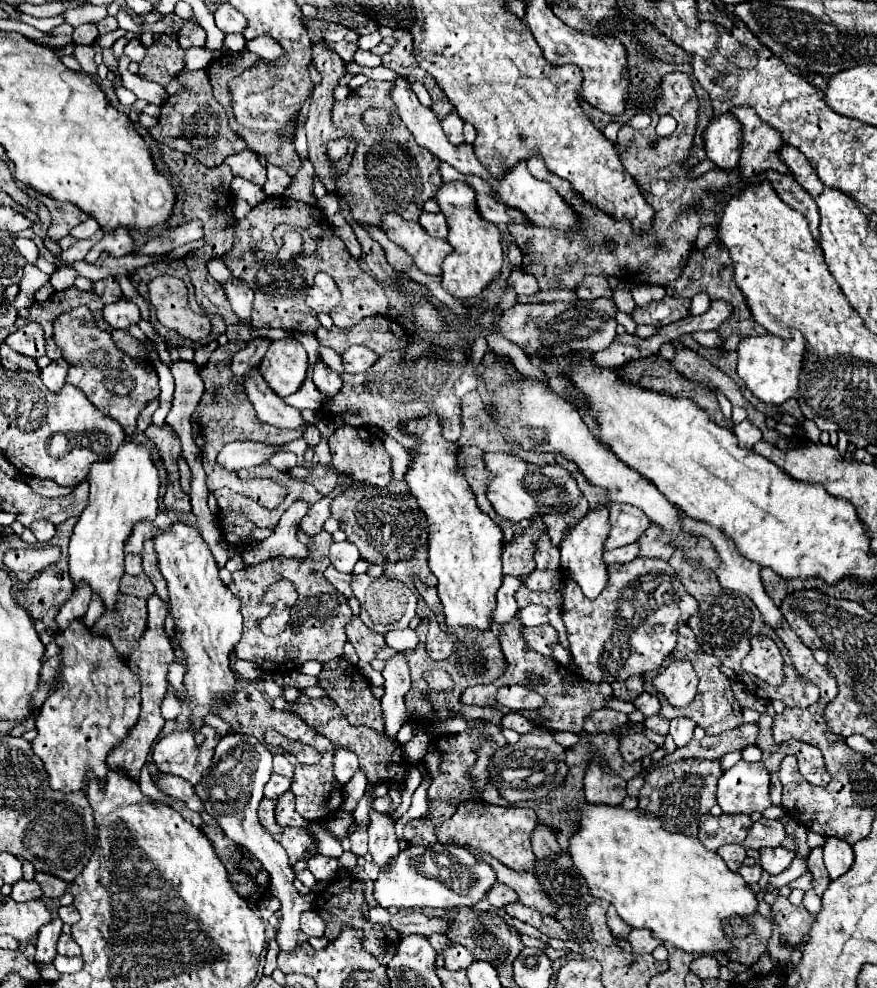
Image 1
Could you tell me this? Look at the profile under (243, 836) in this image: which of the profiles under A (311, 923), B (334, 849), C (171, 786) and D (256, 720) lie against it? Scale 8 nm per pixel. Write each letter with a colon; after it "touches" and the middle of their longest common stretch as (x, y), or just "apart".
A: touches (301, 915)
B: apart
C: touches (198, 797)
D: touches (248, 735)

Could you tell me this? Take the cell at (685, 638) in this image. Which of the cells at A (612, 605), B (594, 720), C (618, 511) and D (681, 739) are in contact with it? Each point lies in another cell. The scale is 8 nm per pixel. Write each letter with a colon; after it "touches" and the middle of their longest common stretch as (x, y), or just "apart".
A: touches (676, 639)
B: apart
C: apart
D: touches (685, 716)

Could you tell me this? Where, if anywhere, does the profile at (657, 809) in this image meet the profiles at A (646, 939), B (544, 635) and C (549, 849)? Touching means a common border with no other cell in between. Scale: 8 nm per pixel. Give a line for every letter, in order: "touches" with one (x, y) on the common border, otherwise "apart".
A: apart
B: apart
C: apart

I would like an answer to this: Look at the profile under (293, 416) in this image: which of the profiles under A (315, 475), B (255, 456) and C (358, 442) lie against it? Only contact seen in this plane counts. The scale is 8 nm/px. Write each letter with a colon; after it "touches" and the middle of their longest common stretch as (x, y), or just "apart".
A: apart
B: apart
C: apart

